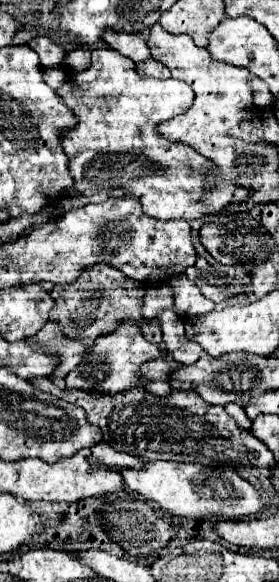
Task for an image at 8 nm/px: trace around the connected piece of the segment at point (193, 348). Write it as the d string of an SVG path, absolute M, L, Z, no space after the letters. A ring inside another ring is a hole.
M163 311L159 313L159 317L155 317L161 325L161 331L163 331L163 341L167 345L167 353L183 363L183 365L191 365L195 363L201 355L203 355L203 349L199 347L199 343L191 341L185 337L185 327L183 327L183 319L173 313L173 311Z

